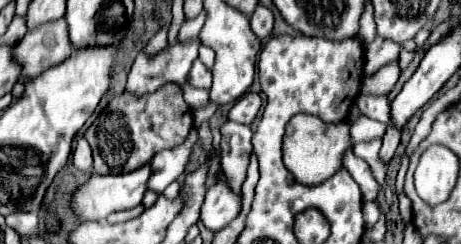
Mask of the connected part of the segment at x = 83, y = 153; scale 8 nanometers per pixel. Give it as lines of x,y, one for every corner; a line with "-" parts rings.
81,137
77,141
77,149
73,153
73,165
81,171
93,171
93,157
91,157
91,147
87,145
87,141

